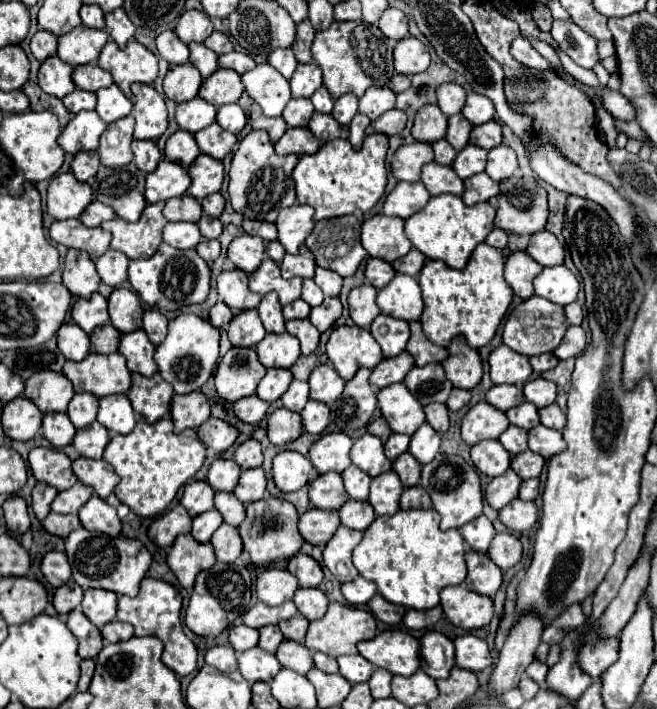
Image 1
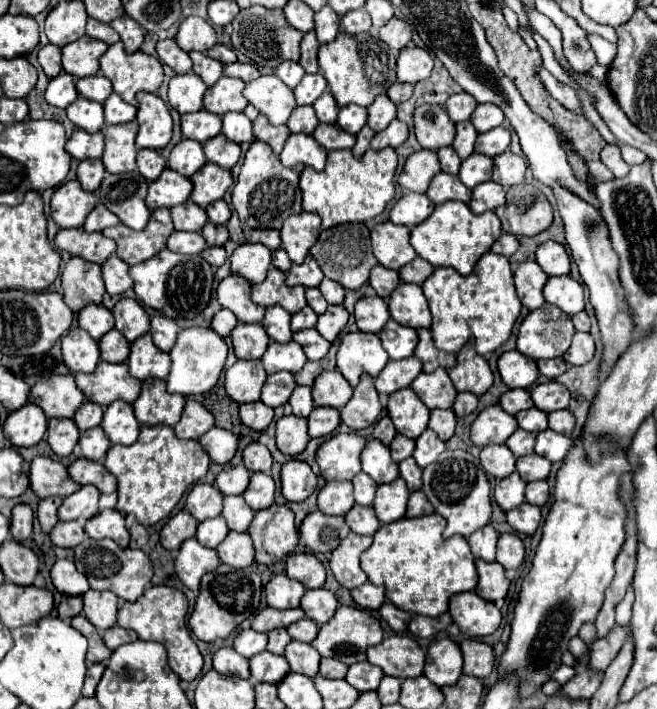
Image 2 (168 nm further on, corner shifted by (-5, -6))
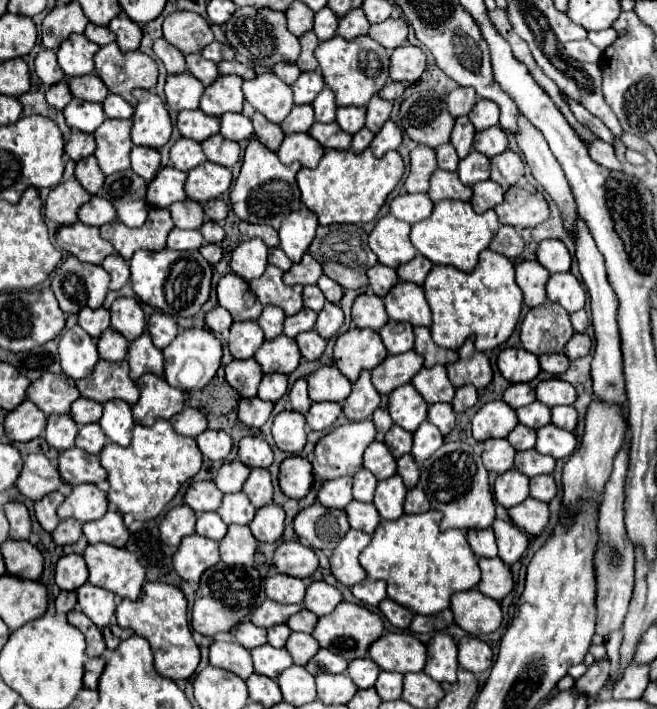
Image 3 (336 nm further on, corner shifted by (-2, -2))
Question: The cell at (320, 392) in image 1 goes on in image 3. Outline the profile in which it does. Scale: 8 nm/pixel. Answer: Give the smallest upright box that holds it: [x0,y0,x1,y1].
[308,366,350,402]

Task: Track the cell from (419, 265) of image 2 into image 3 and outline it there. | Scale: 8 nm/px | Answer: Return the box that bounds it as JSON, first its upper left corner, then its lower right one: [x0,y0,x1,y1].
[398,254,432,286]

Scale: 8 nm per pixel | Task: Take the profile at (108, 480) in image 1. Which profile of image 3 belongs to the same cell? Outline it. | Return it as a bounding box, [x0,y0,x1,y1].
[58,448,106,486]

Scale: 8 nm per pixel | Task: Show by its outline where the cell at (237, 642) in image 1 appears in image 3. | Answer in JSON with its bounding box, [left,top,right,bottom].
[236,620,266,650]

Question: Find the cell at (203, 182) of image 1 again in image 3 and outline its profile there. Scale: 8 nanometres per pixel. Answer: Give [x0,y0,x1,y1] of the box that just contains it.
[186,162,232,202]

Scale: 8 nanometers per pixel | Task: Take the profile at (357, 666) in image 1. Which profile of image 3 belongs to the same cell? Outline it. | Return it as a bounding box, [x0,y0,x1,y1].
[348,658,380,688]

